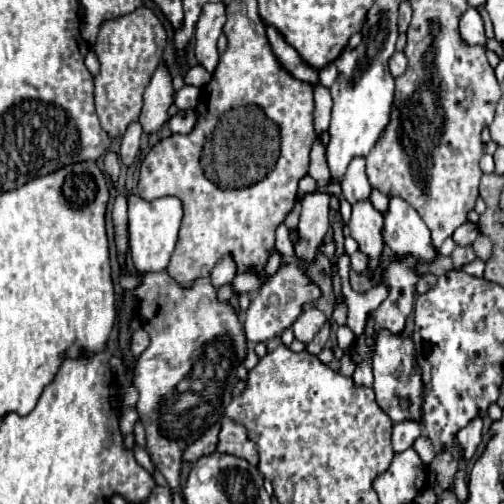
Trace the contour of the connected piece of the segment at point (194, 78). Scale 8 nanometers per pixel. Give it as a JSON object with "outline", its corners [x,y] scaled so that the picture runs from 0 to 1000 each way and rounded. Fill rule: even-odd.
{"outline":[[[401,129],[381,133],[381,137],[369,145],[369,153],[365,153],[365,165],[369,165],[369,169],[385,169],[385,173],[405,173],[413,161],[417,161],[417,145],[413,145]]]}

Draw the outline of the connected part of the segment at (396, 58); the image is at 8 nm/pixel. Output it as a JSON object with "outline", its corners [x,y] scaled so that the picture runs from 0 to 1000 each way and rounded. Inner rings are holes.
{"outline":[[[786,101],[786,105],[774,113],[774,121],[770,121],[770,137],[774,137],[774,145],[778,145],[782,153],[794,153],[794,149],[806,141],[806,113],[802,113],[802,105]]]}

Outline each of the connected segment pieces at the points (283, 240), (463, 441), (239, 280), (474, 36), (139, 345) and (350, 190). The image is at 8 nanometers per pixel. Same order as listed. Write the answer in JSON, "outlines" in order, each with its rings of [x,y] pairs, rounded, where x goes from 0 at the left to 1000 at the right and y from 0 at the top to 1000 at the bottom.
{"outlines":[[[[563,446],[552,450],[552,458],[548,458],[548,494],[552,494],[552,502],[563,506],[563,510],[579,510],[579,506],[583,506],[579,486],[571,486],[571,458],[567,458]]],[[[952,827],[937,831],[921,851],[909,855],[909,879],[913,879],[913,891],[921,895],[925,915],[933,915],[933,907],[940,903],[944,887],[952,883],[952,871],[956,871],[956,831]]],[[[492,538],[484,546],[468,546],[464,558],[460,558],[460,581],[464,585],[476,585],[476,581],[500,581],[508,585],[512,569],[520,565],[516,558],[516,546],[504,542],[504,538]]],[[[933,14],[917,34],[913,34],[913,69],[929,89],[964,89],[964,69],[960,69],[960,46],[948,26],[948,18]]],[[[274,653],[274,657],[262,665],[262,685],[258,685],[262,704],[266,704],[266,708],[274,708],[274,704],[294,688],[294,681],[298,681],[294,661],[290,661],[286,653]]],[[[710,312],[702,315],[694,327],[690,327],[690,339],[679,355],[679,375],[683,375],[683,391],[694,407],[710,403],[710,399],[730,399],[734,391],[734,363],[726,355],[726,315],[722,312]]]]}

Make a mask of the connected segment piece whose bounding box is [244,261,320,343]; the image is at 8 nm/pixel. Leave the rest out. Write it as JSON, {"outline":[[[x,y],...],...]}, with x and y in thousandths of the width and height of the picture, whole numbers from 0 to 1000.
{"outline":[[[595,518],[560,526],[544,550],[536,550],[512,577],[512,585],[496,597],[496,609],[484,629],[484,661],[488,673],[500,681],[532,677],[571,653],[587,629],[599,621],[599,605],[635,589],[635,573],[603,546]]]}

